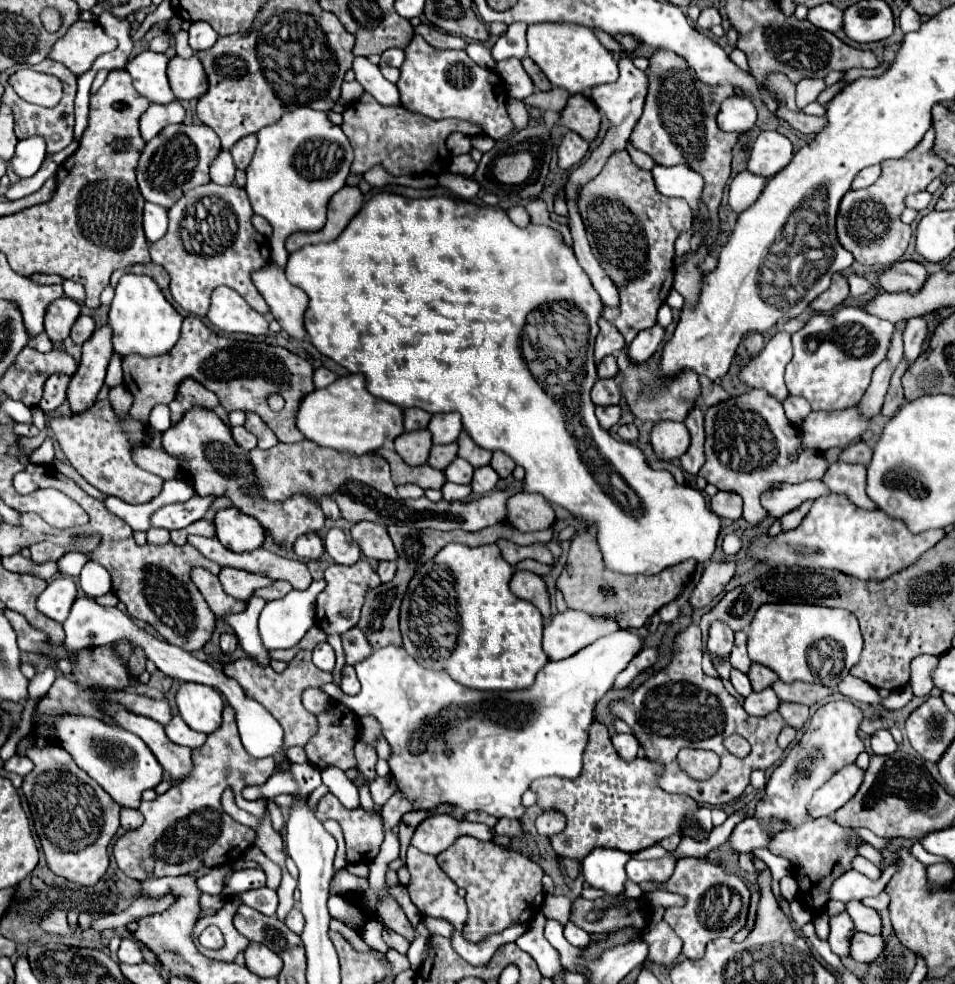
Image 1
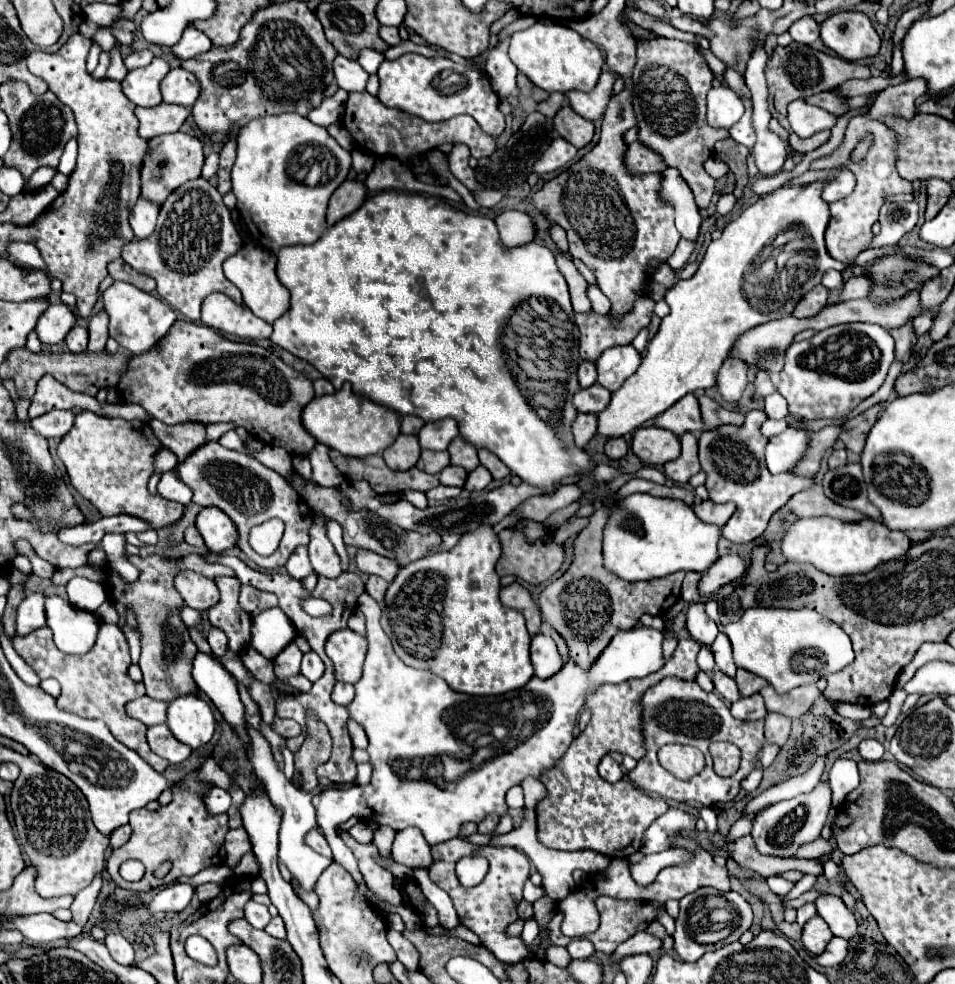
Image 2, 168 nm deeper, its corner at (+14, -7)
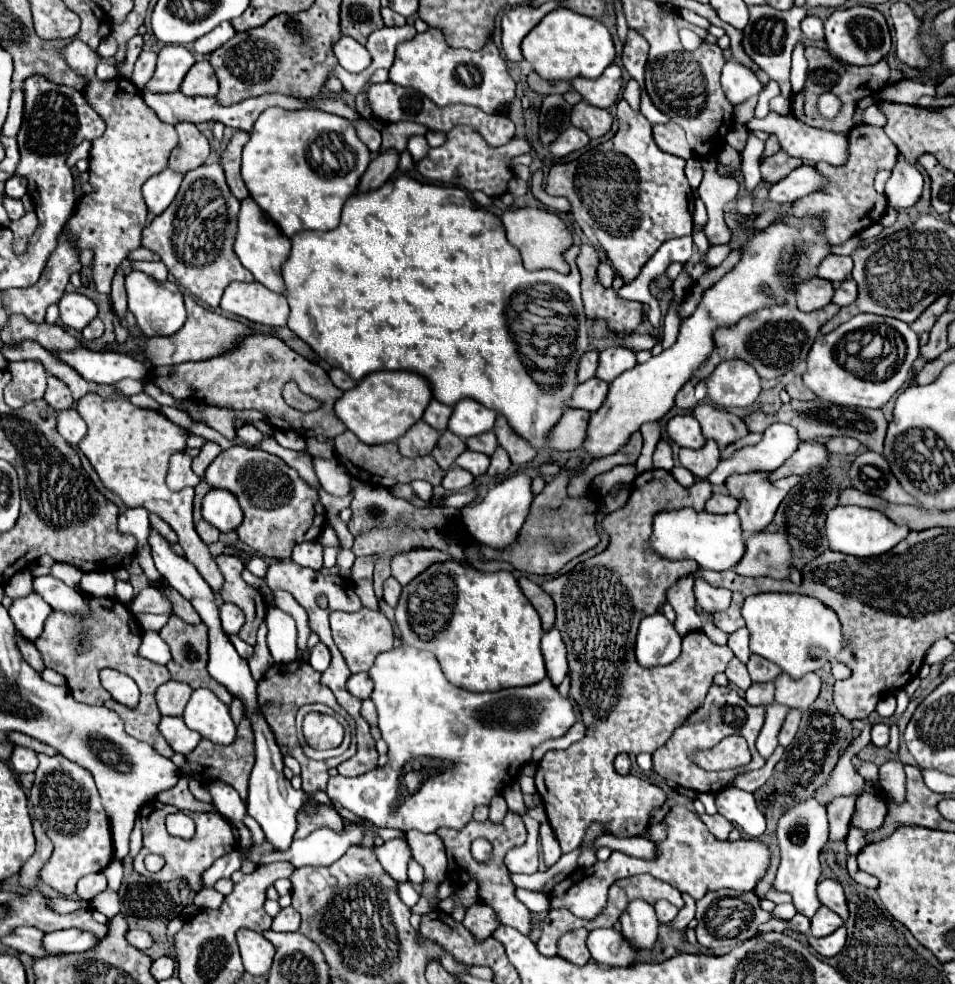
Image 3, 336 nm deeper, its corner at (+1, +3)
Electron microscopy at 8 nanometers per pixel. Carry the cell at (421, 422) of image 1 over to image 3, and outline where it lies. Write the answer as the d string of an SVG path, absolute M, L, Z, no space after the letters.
M432 400L432 402L428 404L428 408L424 410L422 420L424 420L424 422L428 422L432 428L436 428L436 430L444 432L444 430L446 430L446 424L448 424L450 414L452 414L452 408L450 408L450 406L440 404L440 402Z

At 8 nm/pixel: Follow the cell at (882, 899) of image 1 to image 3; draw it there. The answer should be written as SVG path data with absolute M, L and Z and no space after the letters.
M854 854L848 856L848 874L850 874L858 884L862 884L862 886L866 886L866 888L876 888L876 886L878 886L878 880L876 880L874 876L870 876L870 874L866 874L866 872L862 872L862 870L858 868Z

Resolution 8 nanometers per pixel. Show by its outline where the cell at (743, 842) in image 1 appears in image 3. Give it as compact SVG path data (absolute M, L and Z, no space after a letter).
M808 798L806 802L798 802L784 810L784 814L778 818L776 826L776 838L780 848L780 866L776 872L774 888L782 892L790 892L792 900L796 904L796 910L804 916L816 914L816 910L822 906L816 886L820 878L820 850L828 840L828 812L826 806L820 804L816 798Z

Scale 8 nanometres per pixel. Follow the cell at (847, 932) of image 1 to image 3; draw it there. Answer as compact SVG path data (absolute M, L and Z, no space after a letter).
M820 906L820 910L812 916L812 936L816 938L822 938L822 936L828 936L832 934L834 930L838 930L842 926L842 918L838 918L838 914L834 914L832 910L826 910L826 906Z

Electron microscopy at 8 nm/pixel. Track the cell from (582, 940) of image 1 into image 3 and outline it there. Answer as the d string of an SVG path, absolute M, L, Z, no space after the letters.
M596 928L588 934L588 950L598 964L606 966L630 966L634 964L636 950L614 928Z

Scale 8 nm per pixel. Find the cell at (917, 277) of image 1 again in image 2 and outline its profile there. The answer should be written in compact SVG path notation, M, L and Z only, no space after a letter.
M853 274L845 284L843 284L843 290L837 298L837 302L845 302L845 300L855 300L855 298L867 298L869 296L869 290L871 290L871 282L867 276L863 274Z

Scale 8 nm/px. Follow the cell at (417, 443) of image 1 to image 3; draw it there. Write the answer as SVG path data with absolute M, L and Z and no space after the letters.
M420 420L402 438L398 438L396 444L398 444L402 456L418 458L418 456L430 454L432 448L436 446L438 438L440 438L440 432Z

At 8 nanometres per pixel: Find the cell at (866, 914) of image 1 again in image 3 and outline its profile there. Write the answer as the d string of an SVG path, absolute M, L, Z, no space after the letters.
M822 880L818 884L818 898L822 900L824 906L828 906L830 910L834 910L838 916L842 916L844 920L850 918L850 912L848 912L848 900L846 900L846 894L844 894L844 888L838 880Z

